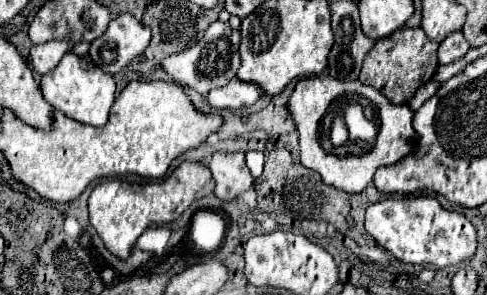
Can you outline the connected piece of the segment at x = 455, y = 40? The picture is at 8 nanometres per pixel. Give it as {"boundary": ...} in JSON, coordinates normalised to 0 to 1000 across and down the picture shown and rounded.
{"boundary":[[[949,102],[916,122],[916,136],[908,136],[903,163],[899,163],[899,203],[903,217],[924,217],[940,197],[949,197],[961,176],[965,149],[957,149],[957,129],[949,122]]]}

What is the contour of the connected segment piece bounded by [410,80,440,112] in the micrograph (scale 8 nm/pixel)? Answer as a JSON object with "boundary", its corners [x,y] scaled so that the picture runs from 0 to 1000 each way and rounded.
{"boundary":[[[883,271],[883,285],[871,285],[867,298],[858,298],[858,312],[850,319],[850,332],[842,339],[842,366],[854,380],[883,325],[895,319],[899,298],[903,298],[903,278],[899,278],[899,271]]]}

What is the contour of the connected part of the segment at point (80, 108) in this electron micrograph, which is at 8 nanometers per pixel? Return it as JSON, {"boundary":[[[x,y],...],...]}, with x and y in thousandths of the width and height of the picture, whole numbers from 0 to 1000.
{"boundary":[[[140,176],[115,231],[107,231],[99,251],[86,258],[82,298],[94,346],[107,366],[131,380],[140,400],[185,427],[214,427],[234,346],[238,278],[226,251],[209,244],[193,210],[185,210],[185,190],[156,190]]]}

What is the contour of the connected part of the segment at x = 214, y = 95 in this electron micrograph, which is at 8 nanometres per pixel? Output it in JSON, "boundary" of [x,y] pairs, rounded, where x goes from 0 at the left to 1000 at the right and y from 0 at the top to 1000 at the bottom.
{"boundary":[[[489,264],[472,271],[472,285],[427,312],[423,346],[444,373],[489,373],[501,359],[517,359],[538,325],[538,305],[513,278],[497,278]]]}

